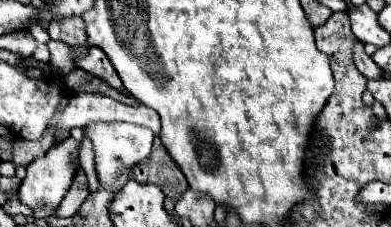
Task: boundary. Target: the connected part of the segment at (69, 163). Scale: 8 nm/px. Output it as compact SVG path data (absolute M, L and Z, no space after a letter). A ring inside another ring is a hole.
M69 136L69 138L53 144L43 156L35 158L27 166L27 176L21 182L21 186L19 186L19 198L21 198L21 202L25 202L27 206L31 206L33 210L41 202L57 208L61 204L63 196L67 194L67 190L69 190L69 186L73 182L73 176L77 172L77 150L79 150L79 144Z

